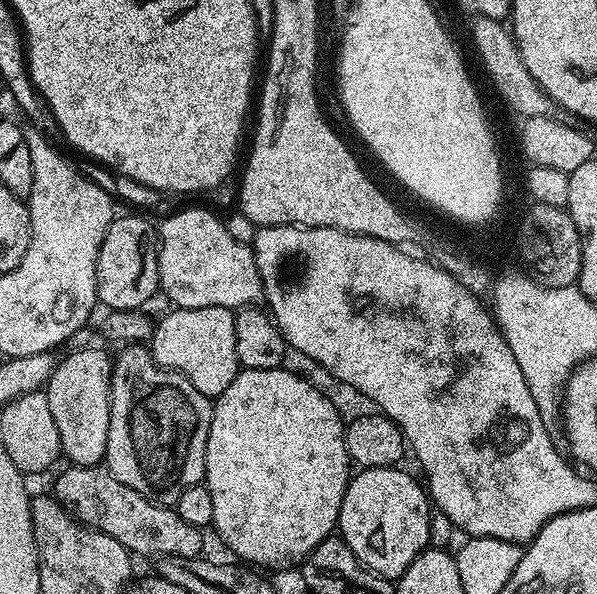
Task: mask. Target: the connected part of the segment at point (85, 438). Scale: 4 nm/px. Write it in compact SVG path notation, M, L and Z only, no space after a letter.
M78 349L59 360L44 386L56 431L60 431L62 457L70 465L102 465L108 447L111 354L102 349Z

